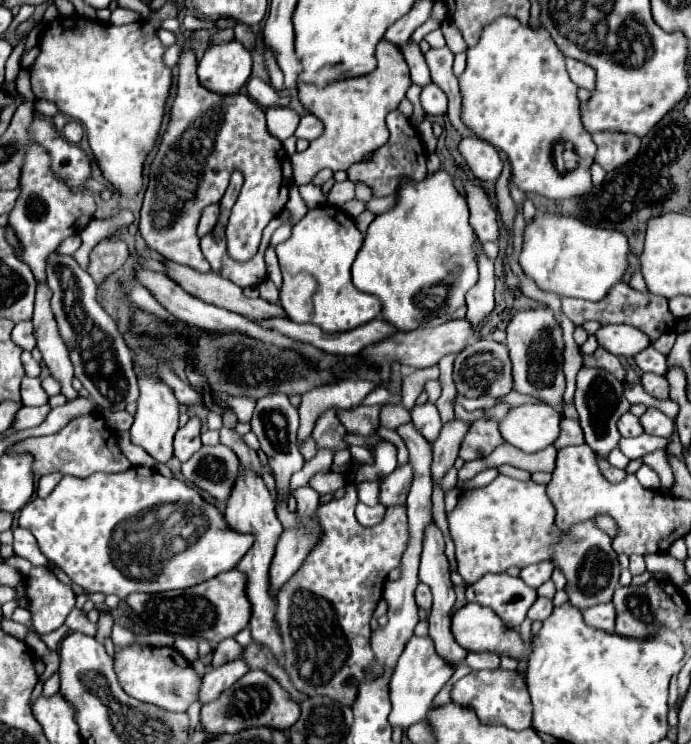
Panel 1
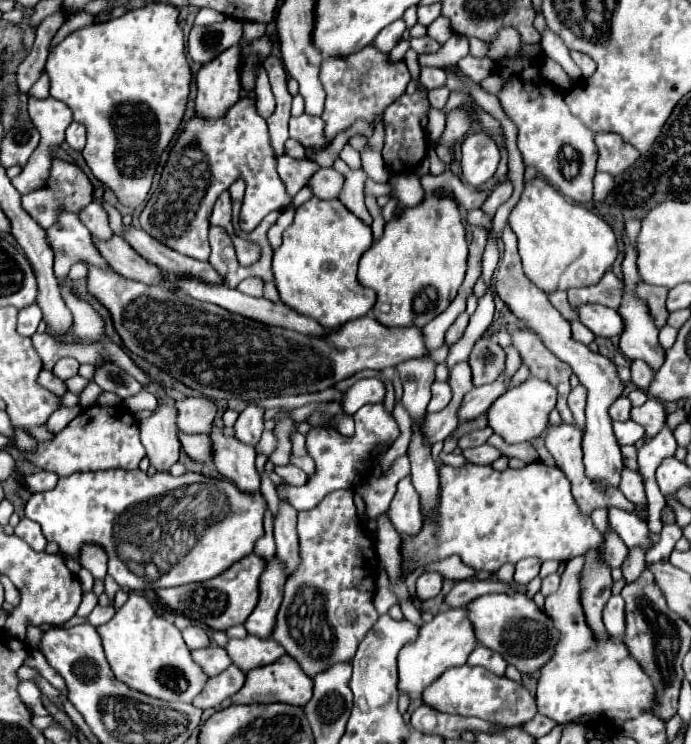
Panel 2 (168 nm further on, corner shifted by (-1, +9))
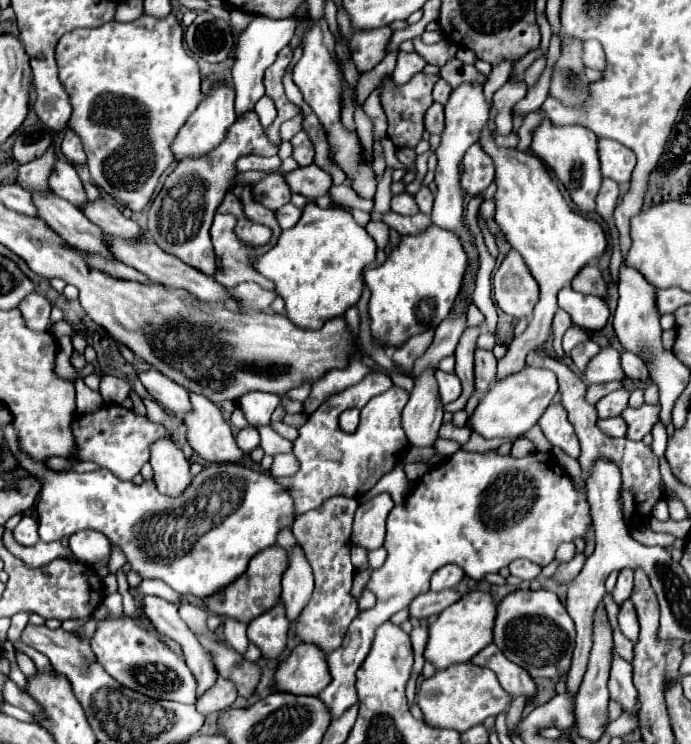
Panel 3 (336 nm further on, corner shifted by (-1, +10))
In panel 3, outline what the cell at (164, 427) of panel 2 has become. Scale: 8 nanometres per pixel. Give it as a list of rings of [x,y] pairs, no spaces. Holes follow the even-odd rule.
[[[162,437],[150,445],[150,465],[160,493],[174,497],[188,487],[190,463],[170,437]]]

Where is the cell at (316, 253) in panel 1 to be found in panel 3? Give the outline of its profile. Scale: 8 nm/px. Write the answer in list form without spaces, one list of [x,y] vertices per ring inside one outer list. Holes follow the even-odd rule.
[[[308,203],[304,207],[304,213],[300,221],[292,227],[282,231],[278,243],[260,257],[254,267],[268,279],[274,281],[276,291],[286,303],[286,315],[292,323],[296,323],[302,329],[320,329],[330,317],[344,315],[346,309],[354,307],[362,295],[364,283],[362,283],[362,269],[376,259],[376,243],[366,233],[364,227],[360,227],[354,217],[348,211],[340,209],[320,209],[316,203]]]

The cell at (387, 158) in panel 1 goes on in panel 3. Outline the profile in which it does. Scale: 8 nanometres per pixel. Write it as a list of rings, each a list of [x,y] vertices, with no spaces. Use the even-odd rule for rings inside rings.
[[[416,73],[408,83],[404,85],[392,85],[392,81],[384,83],[382,89],[382,107],[386,111],[388,117],[388,137],[396,147],[408,147],[414,149],[418,145],[418,141],[422,139],[422,131],[424,131],[424,113],[426,109],[434,103],[432,99],[432,87],[438,81],[438,75],[424,75],[424,73]]]

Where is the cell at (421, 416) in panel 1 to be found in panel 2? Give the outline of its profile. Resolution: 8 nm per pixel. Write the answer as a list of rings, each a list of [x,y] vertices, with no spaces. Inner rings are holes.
[[[434,382],[434,386],[432,386],[432,400],[430,400],[430,406],[428,406],[428,414],[430,412],[440,412],[450,400],[452,400],[452,390],[450,390],[448,382]]]

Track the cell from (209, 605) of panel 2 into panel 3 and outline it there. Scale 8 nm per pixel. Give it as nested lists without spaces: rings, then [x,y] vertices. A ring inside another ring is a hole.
[[[272,545],[270,549],[264,549],[262,553],[256,553],[250,559],[246,573],[242,573],[242,577],[238,577],[238,581],[234,581],[234,585],[228,585],[226,589],[222,589],[222,593],[214,593],[214,597],[202,599],[202,603],[210,613],[216,613],[220,617],[232,617],[240,623],[250,623],[254,617],[262,615],[278,601],[280,579],[282,579],[282,573],[286,571],[286,567],[288,567],[286,549],[282,549],[280,545]]]

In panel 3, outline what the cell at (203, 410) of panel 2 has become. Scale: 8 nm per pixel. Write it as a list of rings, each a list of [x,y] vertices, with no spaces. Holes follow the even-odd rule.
[[[152,369],[148,373],[142,373],[140,381],[148,389],[152,399],[158,401],[162,407],[174,411],[176,415],[190,413],[190,395],[188,395],[188,391],[184,387],[176,385],[172,379],[164,377],[156,369]]]

